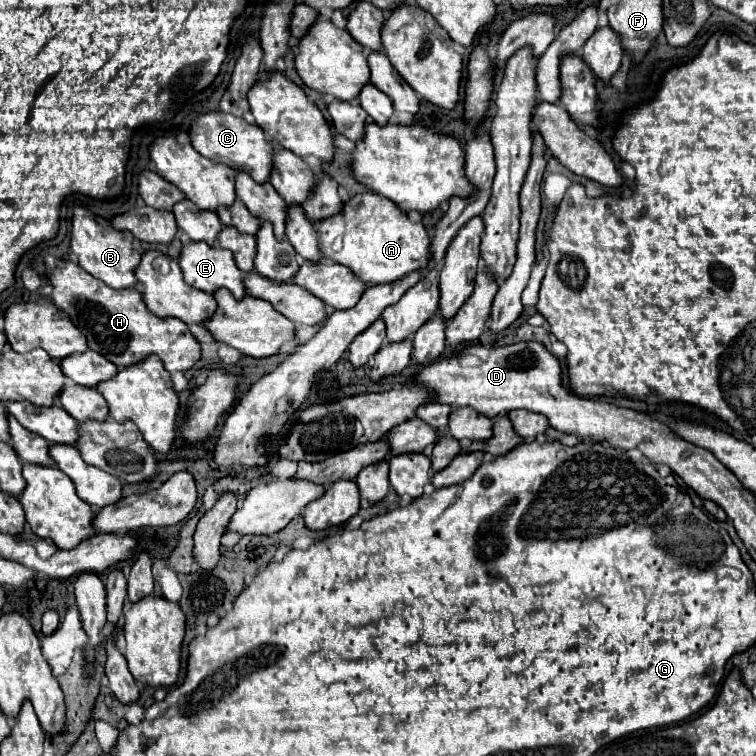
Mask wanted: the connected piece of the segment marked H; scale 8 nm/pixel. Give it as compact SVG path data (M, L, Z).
M66 261L64 269L50 271L50 283L54 287L52 301L78 325L78 329L86 335L88 347L94 349L96 353L104 355L108 361L112 361L118 367L130 367L140 361L144 361L150 355L158 355L164 361L164 367L170 373L176 371L188 371L200 361L200 343L194 339L190 333L188 325L182 323L180 319L160 319L152 311L146 311L146 303L142 303L142 295L136 289L112 289L100 279L94 279L90 273L82 271L80 265Z

